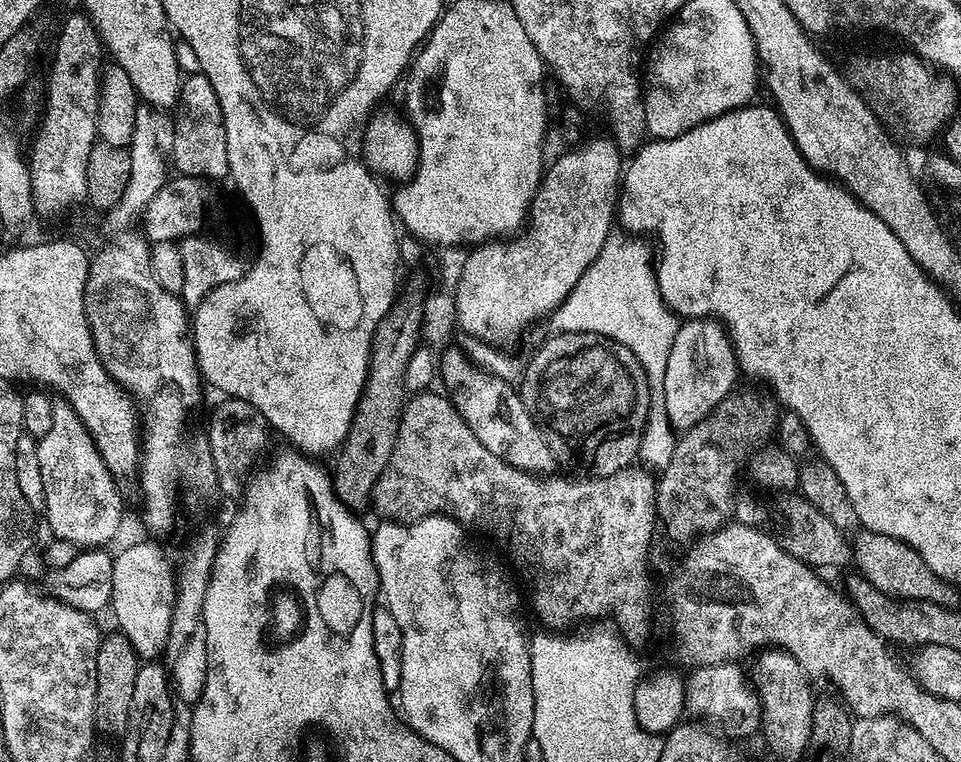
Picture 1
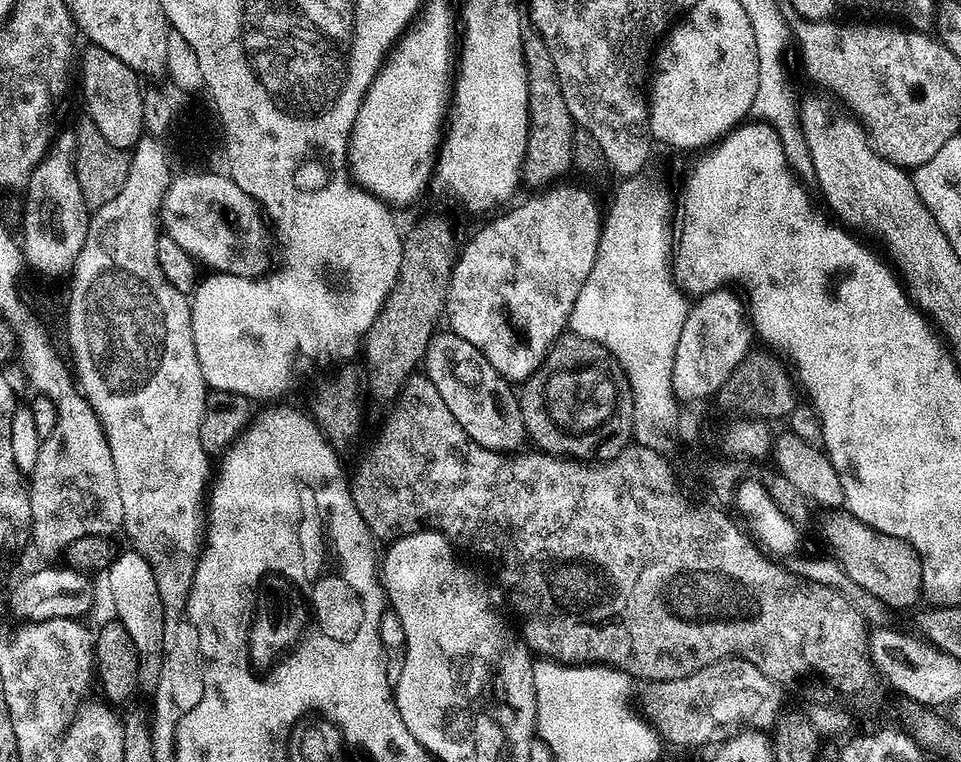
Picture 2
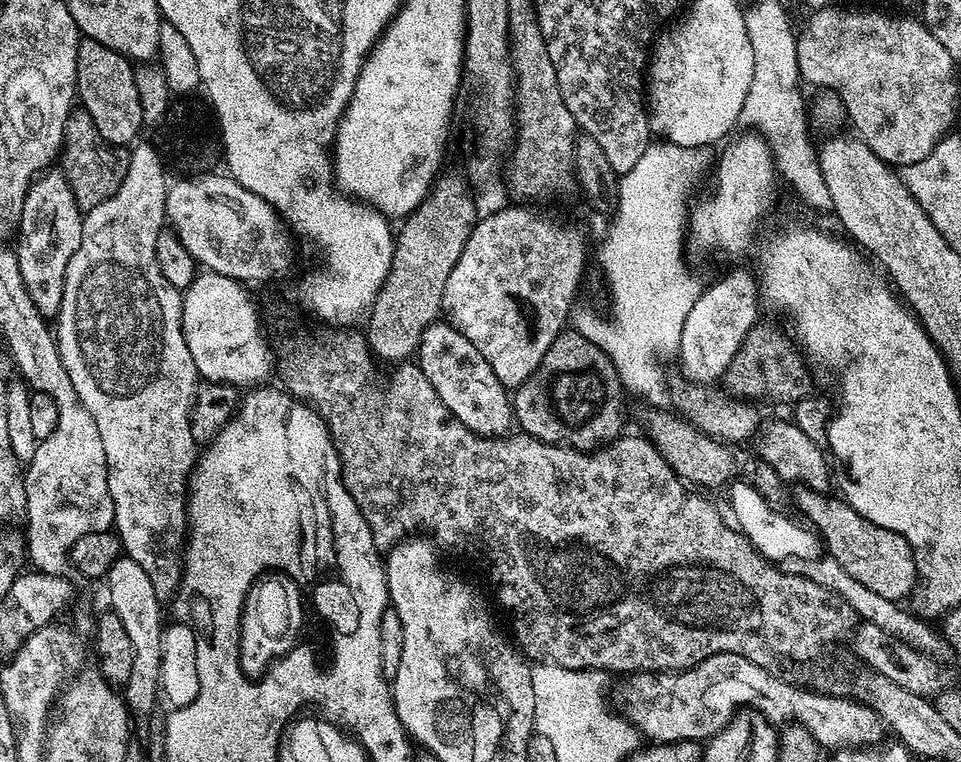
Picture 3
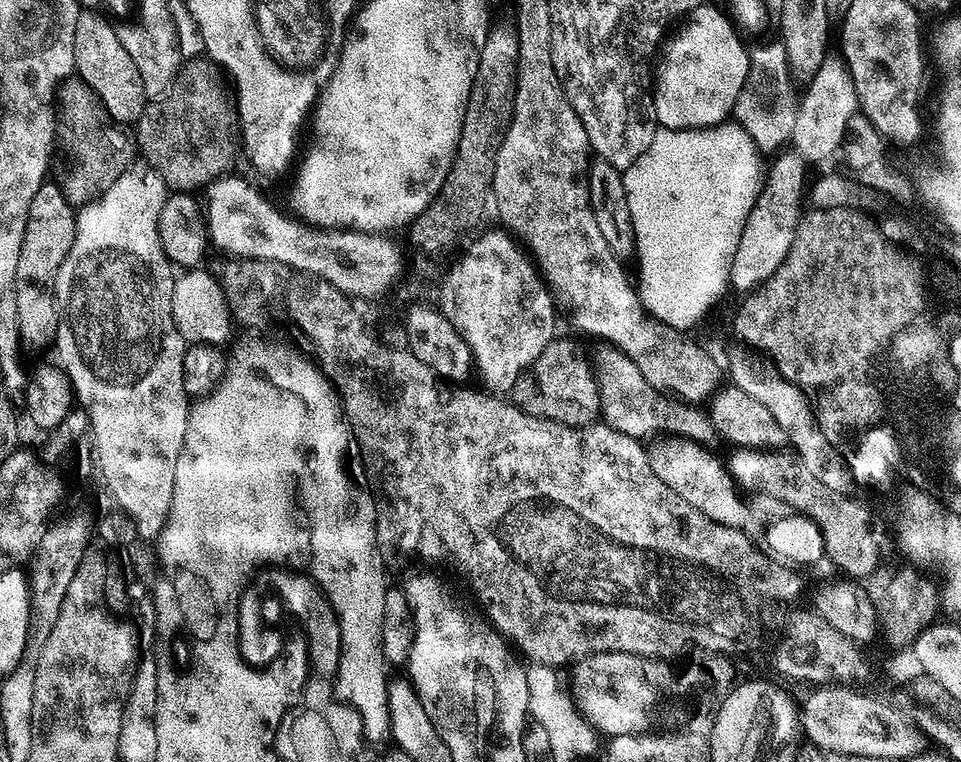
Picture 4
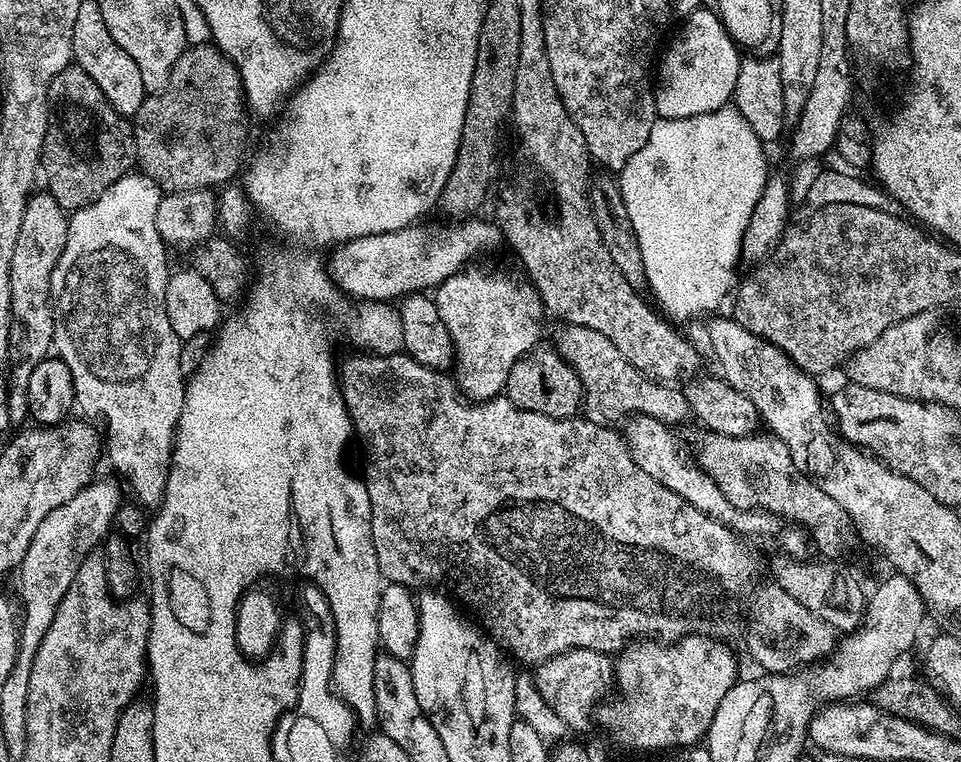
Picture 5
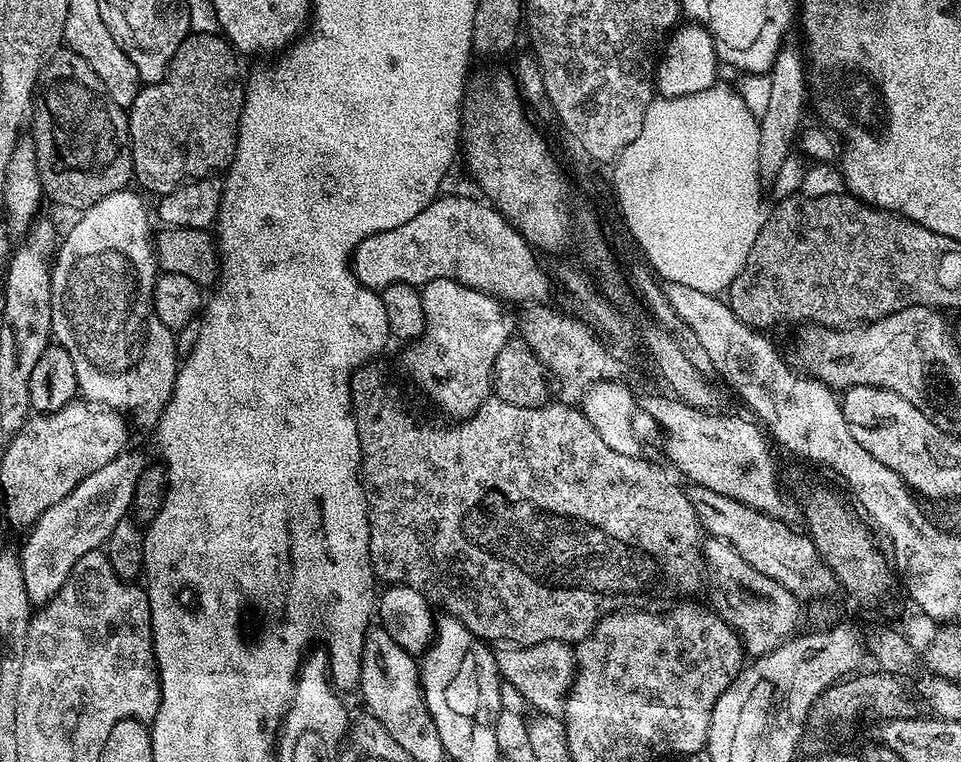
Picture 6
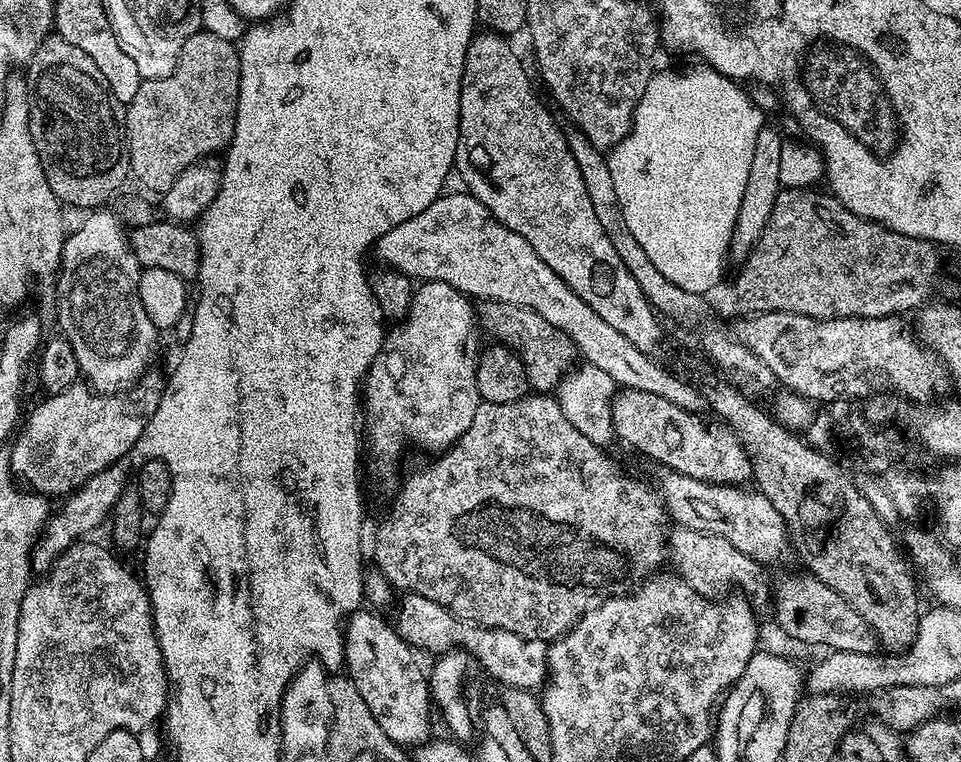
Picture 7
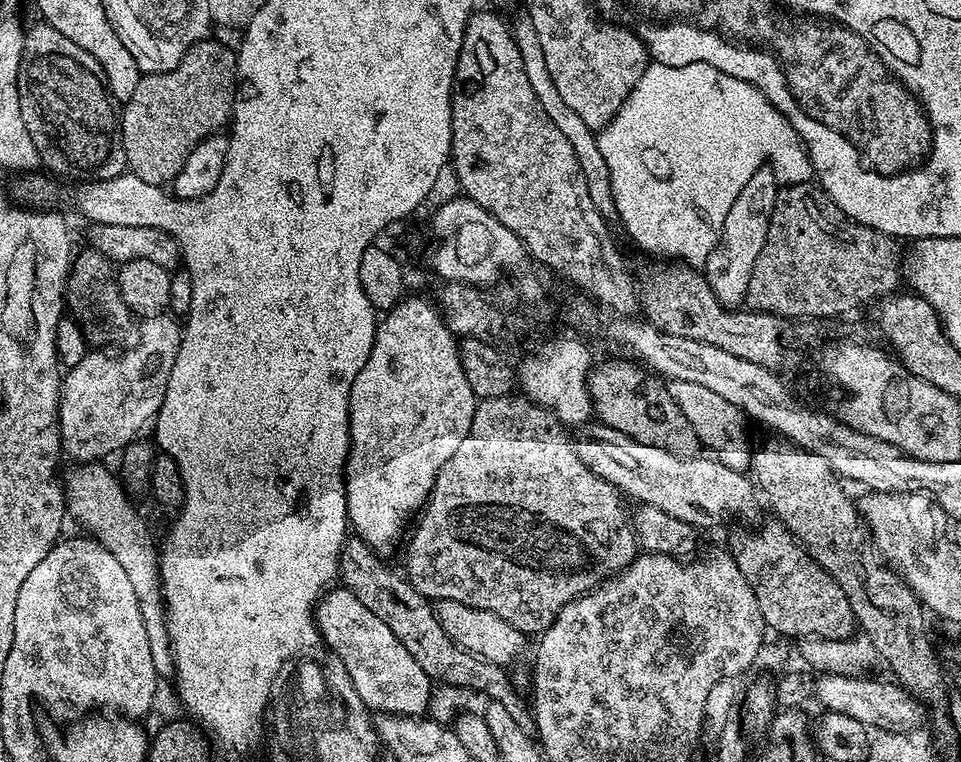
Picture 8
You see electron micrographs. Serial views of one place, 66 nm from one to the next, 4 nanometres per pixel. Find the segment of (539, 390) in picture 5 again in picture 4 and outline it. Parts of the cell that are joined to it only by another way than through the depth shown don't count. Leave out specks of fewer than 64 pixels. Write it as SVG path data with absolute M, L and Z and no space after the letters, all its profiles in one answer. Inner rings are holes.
M554 338L542 350L542 354L534 361L531 368L536 372L536 384L540 384L540 392L536 392L536 400L532 400L532 408L536 408L536 415L540 412L548 412L548 404L552 404L552 412L548 412L548 419L556 416L556 422L565 424L571 428L586 428L590 424L597 423L601 415L600 388L592 388L596 380L593 361L572 340L560 340Z

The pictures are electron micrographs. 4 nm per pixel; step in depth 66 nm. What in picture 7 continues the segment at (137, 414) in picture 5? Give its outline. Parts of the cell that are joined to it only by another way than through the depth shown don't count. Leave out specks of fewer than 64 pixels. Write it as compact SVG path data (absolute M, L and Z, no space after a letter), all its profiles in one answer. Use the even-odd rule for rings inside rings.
M96 210L80 224L76 233L64 241L60 255L60 270L54 285L56 320L60 323L59 335L70 342L74 356L78 358L80 375L95 391L101 394L120 394L131 384L140 380L140 375L152 364L156 356L158 329L150 322L150 314L140 301L136 287L140 281L142 265L129 244L126 229L112 212Z

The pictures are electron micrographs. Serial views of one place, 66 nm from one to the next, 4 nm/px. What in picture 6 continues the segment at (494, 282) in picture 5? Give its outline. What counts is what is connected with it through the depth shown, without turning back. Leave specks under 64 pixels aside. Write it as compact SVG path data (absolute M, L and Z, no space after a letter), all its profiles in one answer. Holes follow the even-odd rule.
M438 278L434 282L423 285L420 297L424 311L424 334L415 342L409 343L404 352L404 368L408 376L445 412L448 416L456 416L457 421L463 422L473 416L484 401L489 399L494 388L494 362L498 354L507 348L518 328L518 320L507 312L501 301L494 296L487 296L473 288L467 288L456 280Z

